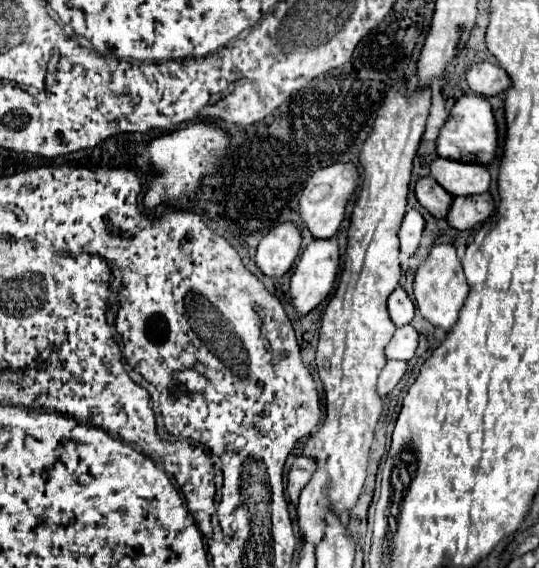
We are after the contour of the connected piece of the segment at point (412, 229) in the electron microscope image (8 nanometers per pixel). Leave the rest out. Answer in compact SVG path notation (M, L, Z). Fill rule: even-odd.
M409 209L405 219L403 219L403 225L401 225L401 231L399 231L399 239L401 239L401 253L405 257L413 257L417 247L419 247L419 241L421 241L421 235L423 235L423 227L425 227L425 219L419 211L415 209Z

